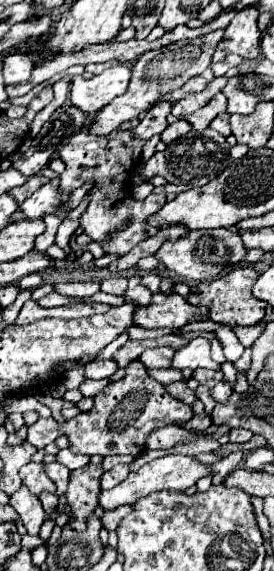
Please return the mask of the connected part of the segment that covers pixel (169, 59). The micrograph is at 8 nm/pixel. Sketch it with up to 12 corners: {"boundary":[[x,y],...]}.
{"boundary":[[223,30],[145,52],[89,126],[107,136],[211,64]]}

